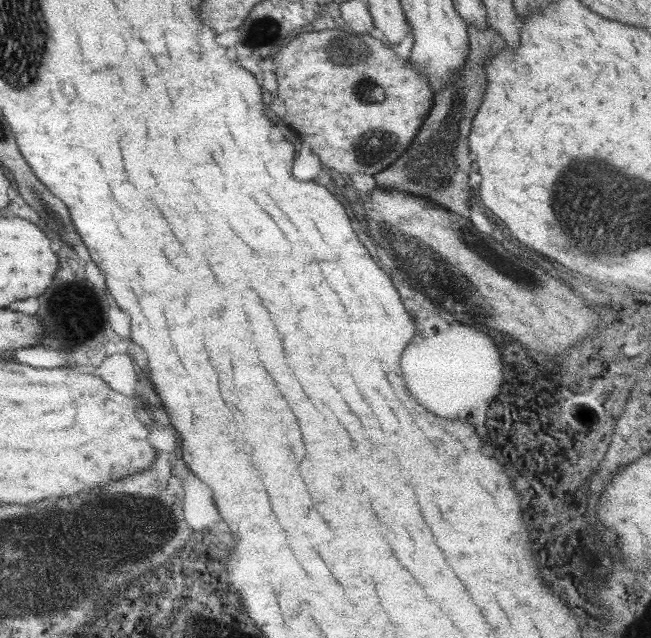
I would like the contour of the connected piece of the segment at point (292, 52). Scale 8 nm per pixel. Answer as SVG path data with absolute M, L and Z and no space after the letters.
M324 24L319 27L318 30L309 33L301 33L293 38L289 38L284 44L281 50L276 51L273 56L273 61L277 64L275 69L275 78L279 88L277 88L277 94L279 98L285 102L285 116L281 118L289 128L291 128L291 122L293 122L293 130L297 130L305 140L309 140L311 148L313 148L313 154L319 156L321 164L331 168L331 174L345 173L347 175L353 173L365 173L374 175L376 172L382 171L387 168L400 154L409 146L409 143L413 140L413 137L419 131L419 128L424 121L424 118L428 115L430 108L432 107L433 94L428 84L427 75L420 73L408 60L403 60L398 54L395 54L388 46L383 46L383 43L371 37L370 34L359 34L353 32L335 32L330 24Z

